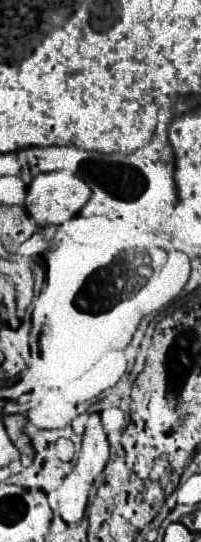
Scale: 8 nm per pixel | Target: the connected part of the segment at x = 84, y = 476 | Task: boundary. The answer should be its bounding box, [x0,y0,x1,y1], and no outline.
[59,413,109,523]

